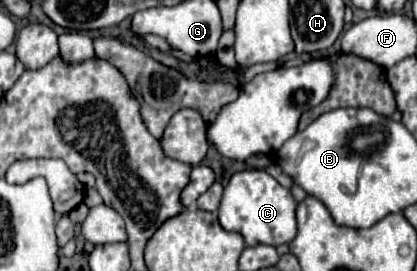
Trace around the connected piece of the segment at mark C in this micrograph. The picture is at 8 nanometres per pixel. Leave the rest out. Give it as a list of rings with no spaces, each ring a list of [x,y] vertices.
[[[246,168],[236,172],[224,188],[220,204],[220,224],[224,230],[244,236],[246,246],[288,244],[296,236],[296,202],[284,186],[280,186],[266,170]]]

